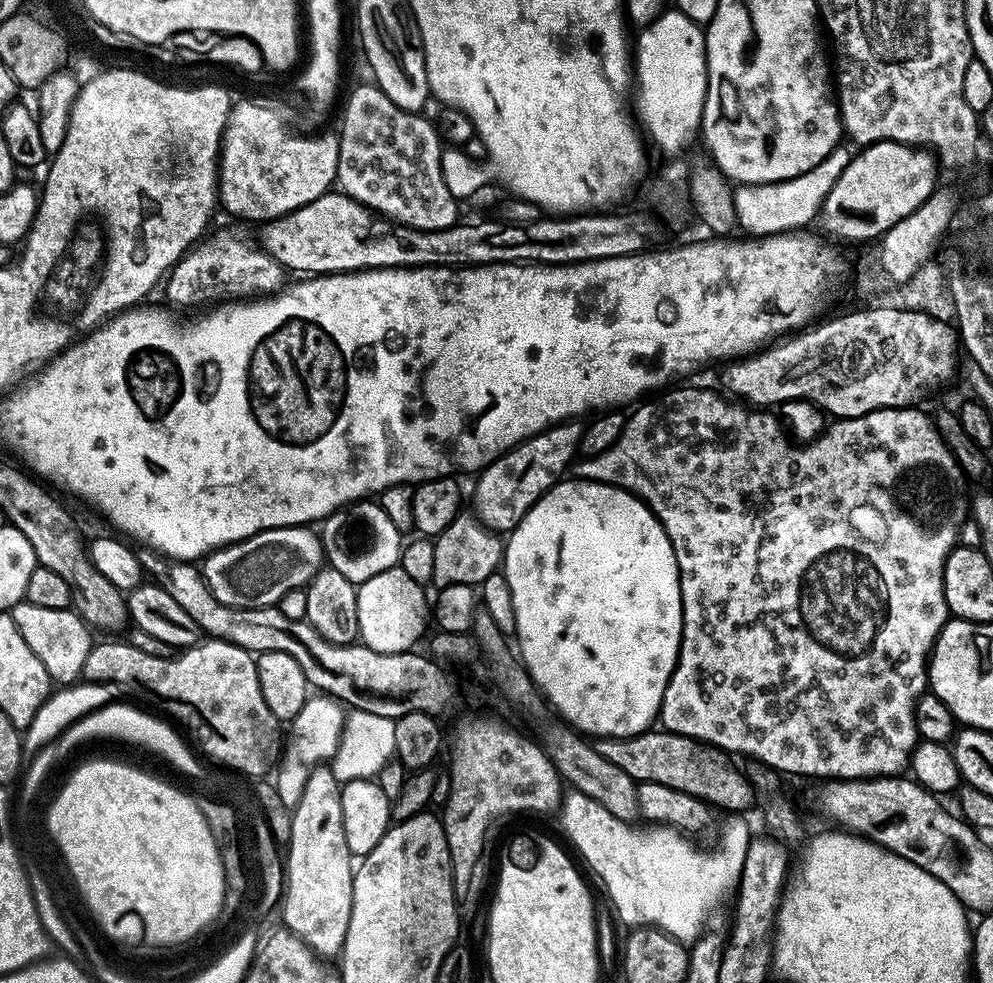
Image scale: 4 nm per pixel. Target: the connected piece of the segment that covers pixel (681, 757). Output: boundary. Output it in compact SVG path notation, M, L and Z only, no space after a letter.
M649 730L637 736L601 736L595 741L598 754L614 766L626 770L630 778L637 782L662 782L662 786L674 786L699 800L705 800L715 809L725 808L728 814L744 814L756 800L752 784L732 765L729 753L704 744L690 736Z

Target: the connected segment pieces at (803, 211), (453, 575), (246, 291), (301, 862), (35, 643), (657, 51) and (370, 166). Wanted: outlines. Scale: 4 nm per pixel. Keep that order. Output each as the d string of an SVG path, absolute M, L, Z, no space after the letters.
M838 146L830 154L826 154L826 158L818 162L814 170L806 170L798 174L798 178L783 180L780 184L737 187L732 197L739 231L755 238L807 229L811 225L808 223L811 220L813 223L819 217L820 207L826 202L826 194L830 194L834 182L838 182L838 174L846 170L849 159L850 152L847 152L844 146Z
M461 514L442 530L434 540L434 574L432 584L437 589L459 584L479 586L501 567L505 541L501 533L493 532L474 514Z
M224 228L221 232L214 232L189 250L168 273L169 305L177 304L180 308L196 308L199 304L212 306L227 300L259 298L285 287L286 269L253 237L251 240L246 229Z
M331 767L316 768L306 780L302 798L291 809L292 829L288 832L288 854L286 850L286 883L282 895L282 924L294 933L306 946L310 946L321 958L336 958L344 950L346 930L350 926L352 909L352 874L354 857L350 846L346 846L346 830L342 830L342 785L332 773Z
M24 599L10 613L26 646L46 666L46 674L60 686L73 685L82 677L82 666L86 666L86 654L90 654L94 643L93 629L85 624L83 616L72 608L46 610L46 606L34 606Z
M665 10L654 23L639 29L640 37L634 40L634 116L647 139L651 143L653 140L657 150L665 152L668 158L681 155L689 147L688 139L700 127L700 112L704 109L708 89L704 34L705 29L686 18L686 14Z
M367 83L358 85L344 104L344 121L338 129L340 145L335 181L339 191L373 212L387 216L389 220L396 220L399 224L423 232L453 228L458 223L458 202L442 179L442 141L435 123L431 119L427 120L427 115L407 112L394 106L394 102L390 102L390 98L386 98L386 94L382 94L375 83Z

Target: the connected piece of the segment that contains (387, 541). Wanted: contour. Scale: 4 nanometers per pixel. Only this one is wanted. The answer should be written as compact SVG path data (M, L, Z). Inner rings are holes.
M372 498L357 500L346 508L339 508L322 521L318 535L324 544L327 563L354 585L360 585L376 574L399 565L402 533L390 522L386 510Z

